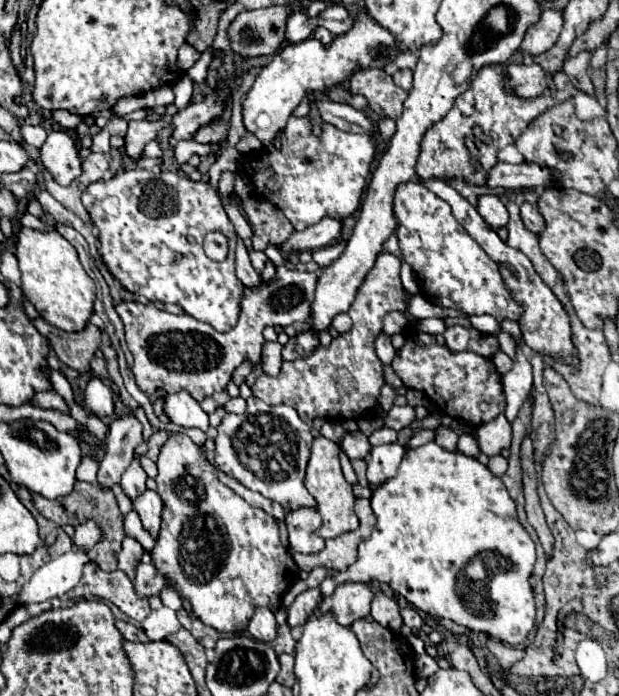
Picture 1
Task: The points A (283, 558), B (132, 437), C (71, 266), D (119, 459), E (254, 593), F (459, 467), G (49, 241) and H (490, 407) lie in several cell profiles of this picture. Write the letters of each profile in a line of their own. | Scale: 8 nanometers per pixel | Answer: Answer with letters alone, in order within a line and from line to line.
A E
B D
C G
F
H

